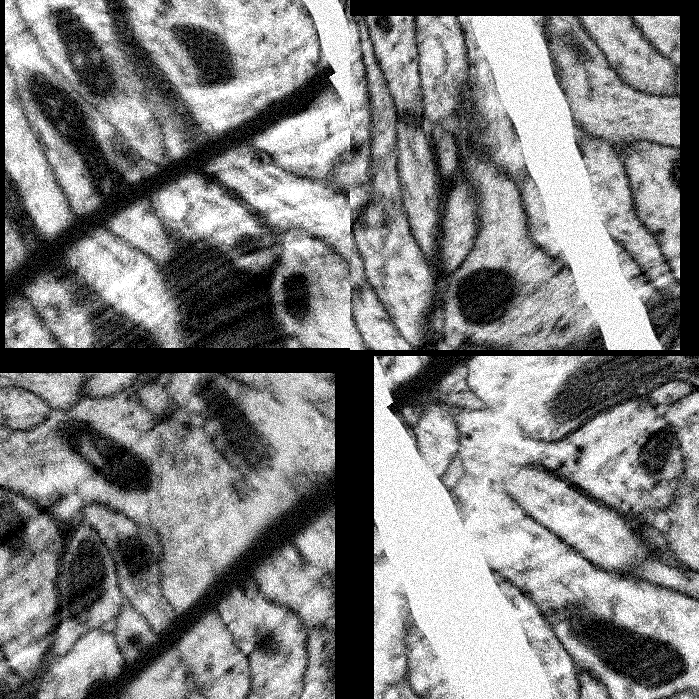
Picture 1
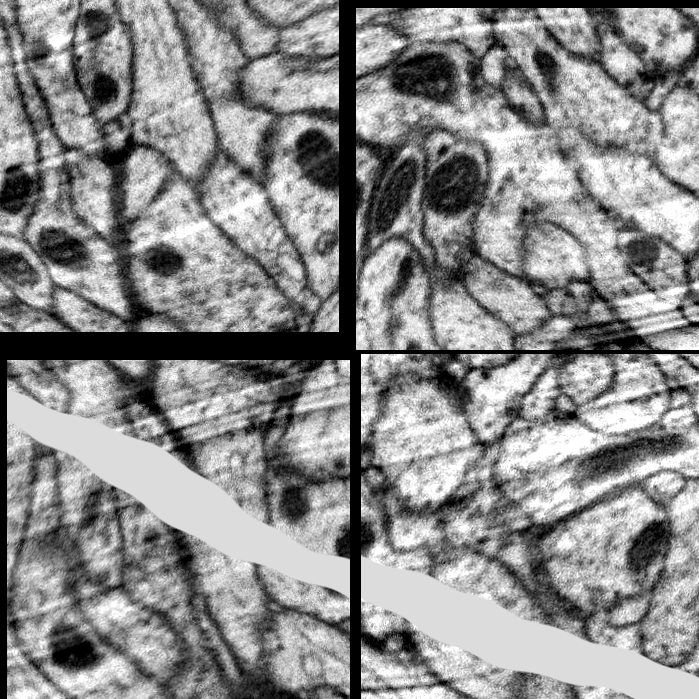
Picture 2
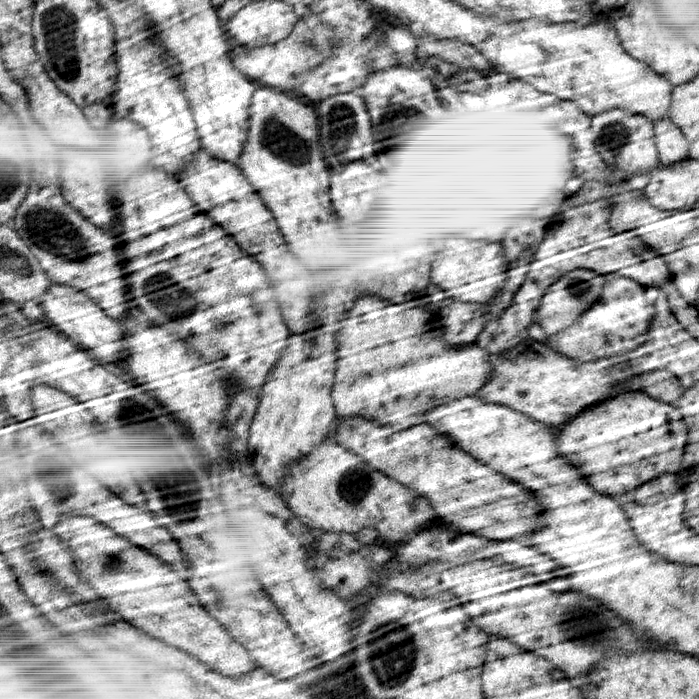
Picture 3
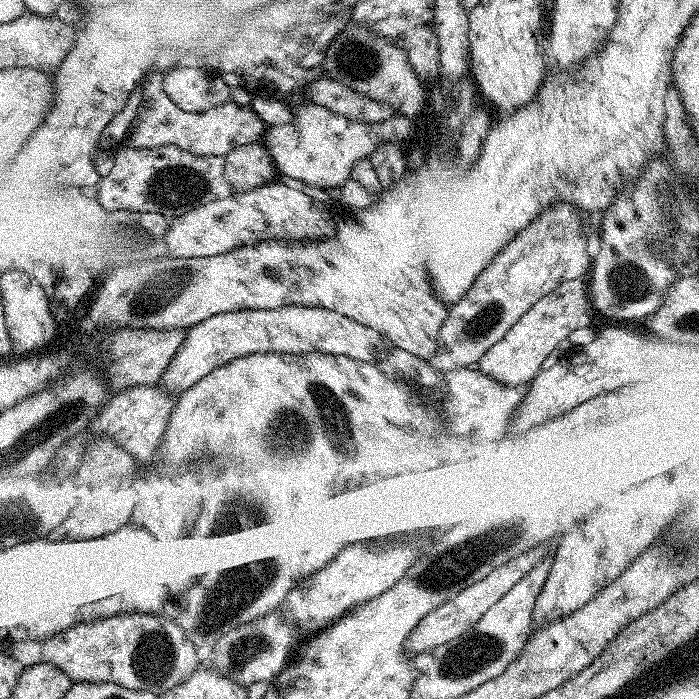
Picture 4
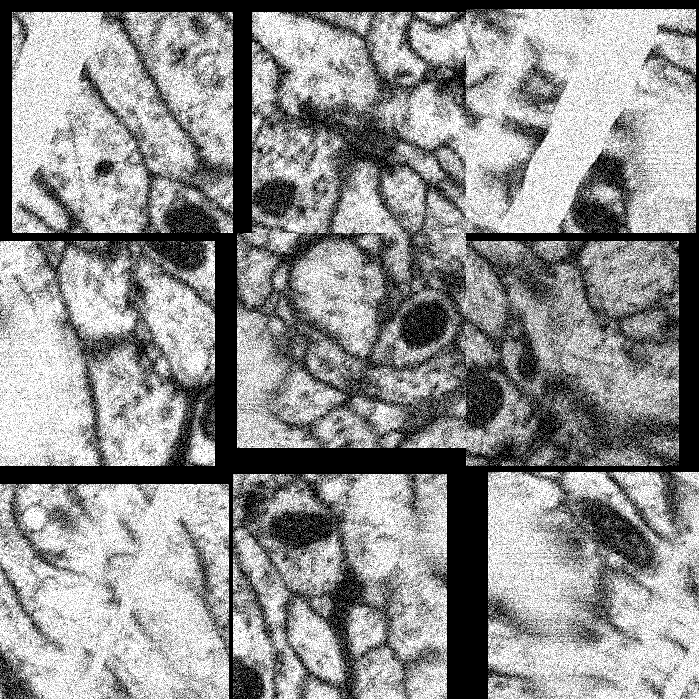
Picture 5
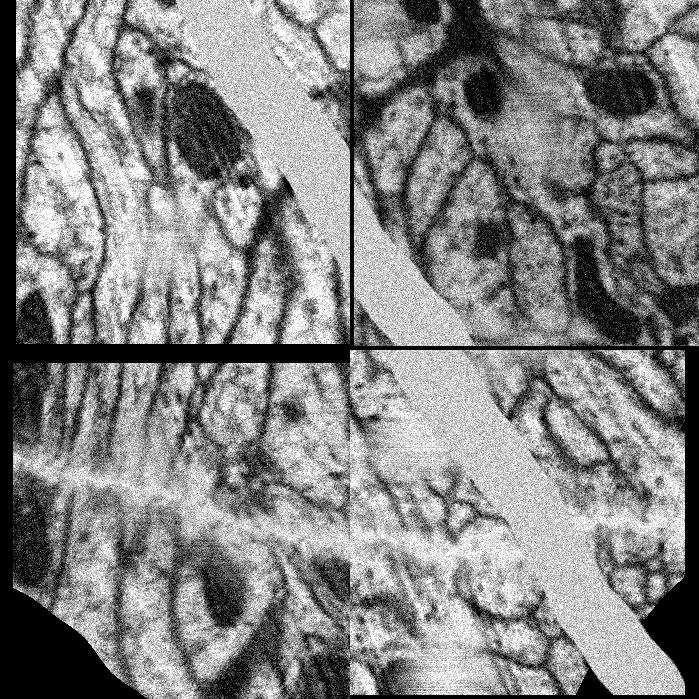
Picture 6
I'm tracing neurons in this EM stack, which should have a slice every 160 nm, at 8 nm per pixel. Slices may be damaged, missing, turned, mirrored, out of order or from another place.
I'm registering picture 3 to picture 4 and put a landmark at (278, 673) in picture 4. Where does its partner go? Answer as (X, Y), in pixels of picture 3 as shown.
(9, 303)

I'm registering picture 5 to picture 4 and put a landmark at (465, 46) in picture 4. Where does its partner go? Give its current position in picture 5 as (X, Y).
(434, 425)

